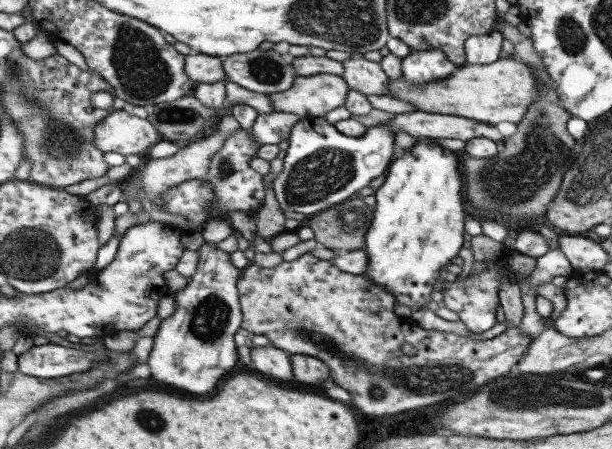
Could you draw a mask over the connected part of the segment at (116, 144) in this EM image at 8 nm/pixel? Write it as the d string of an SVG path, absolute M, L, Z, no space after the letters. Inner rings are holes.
M123 108L109 112L93 126L93 145L104 152L145 156L148 147L164 140L146 119L138 118Z

